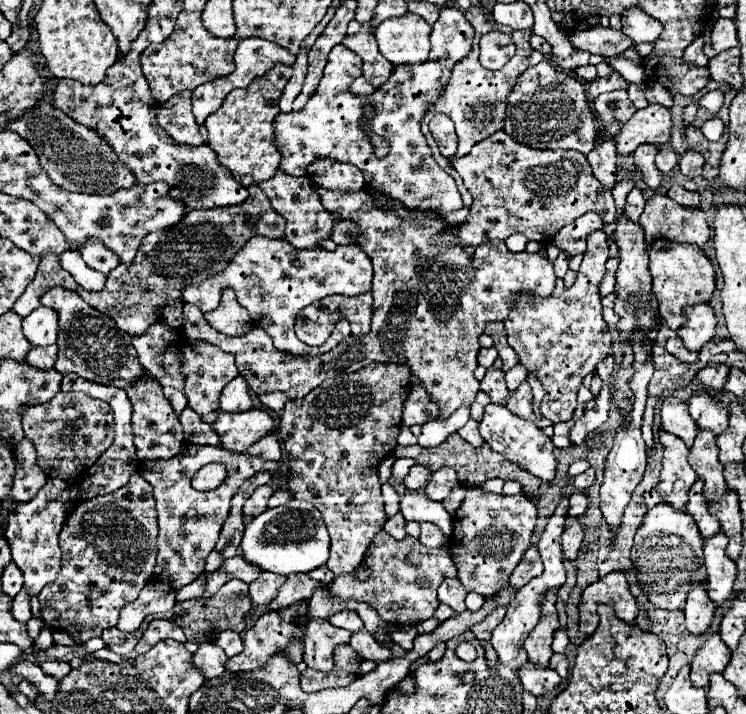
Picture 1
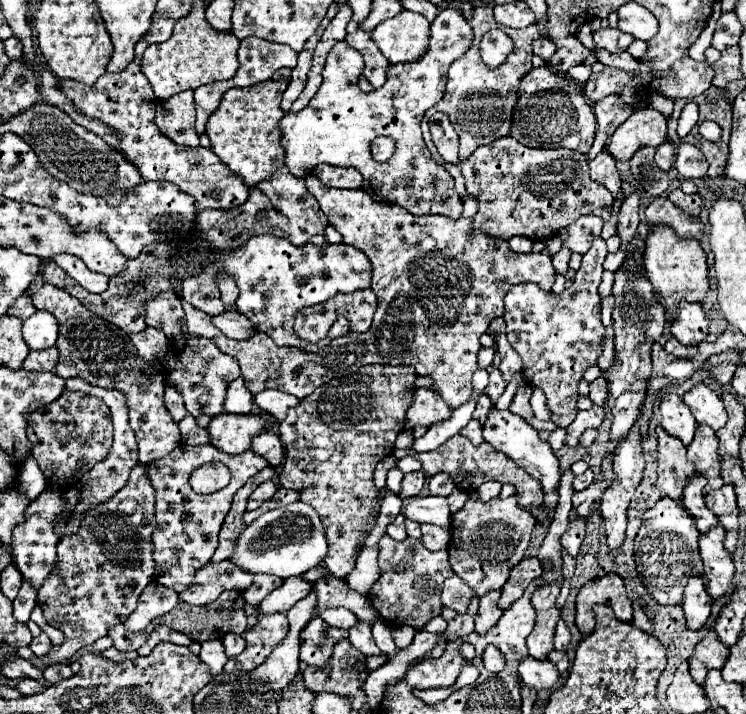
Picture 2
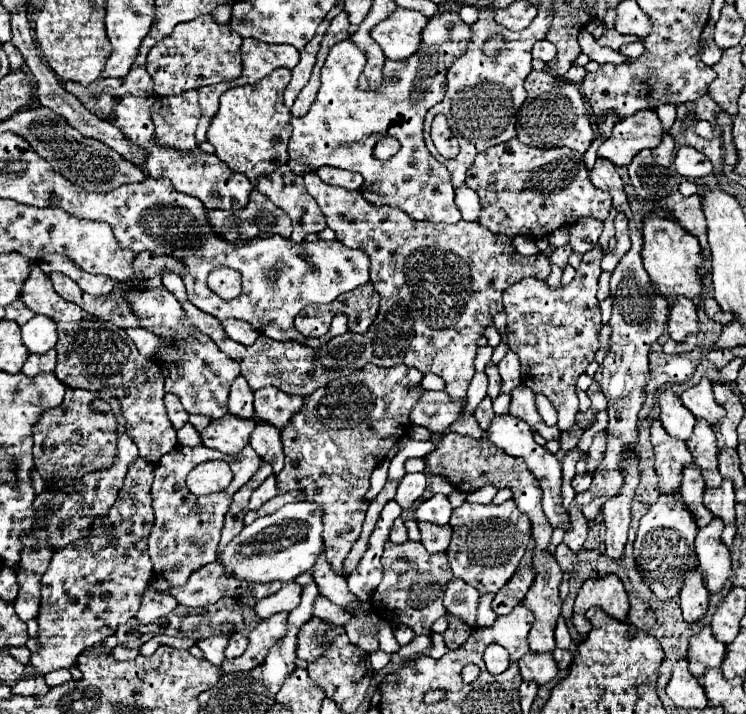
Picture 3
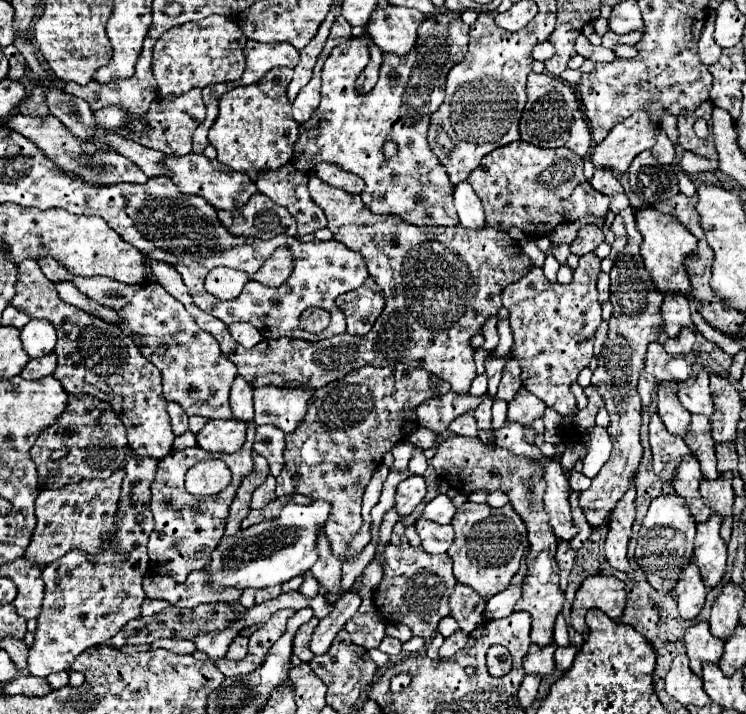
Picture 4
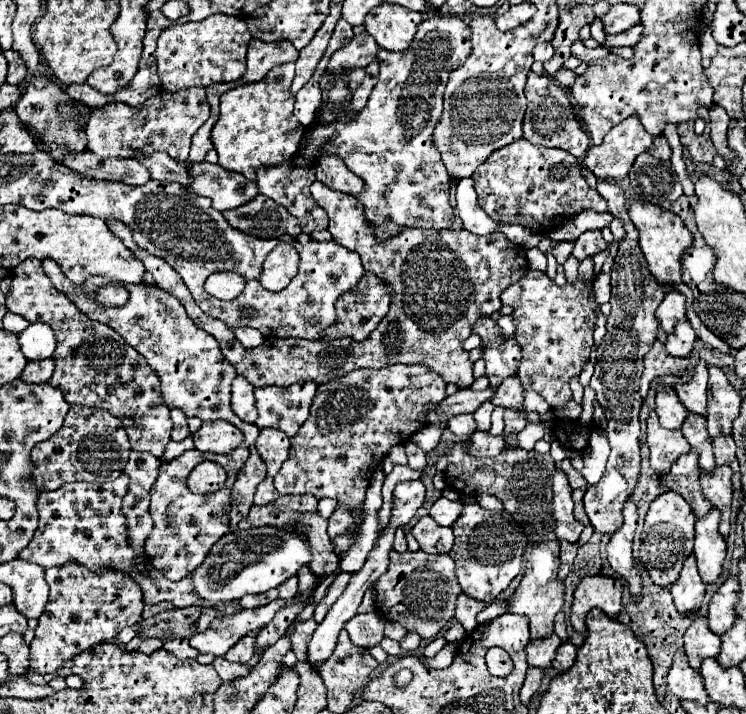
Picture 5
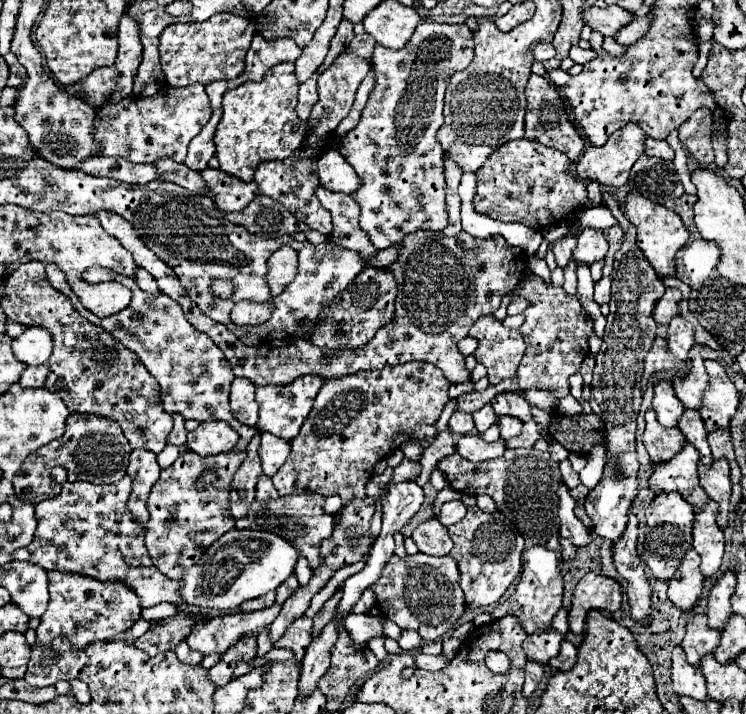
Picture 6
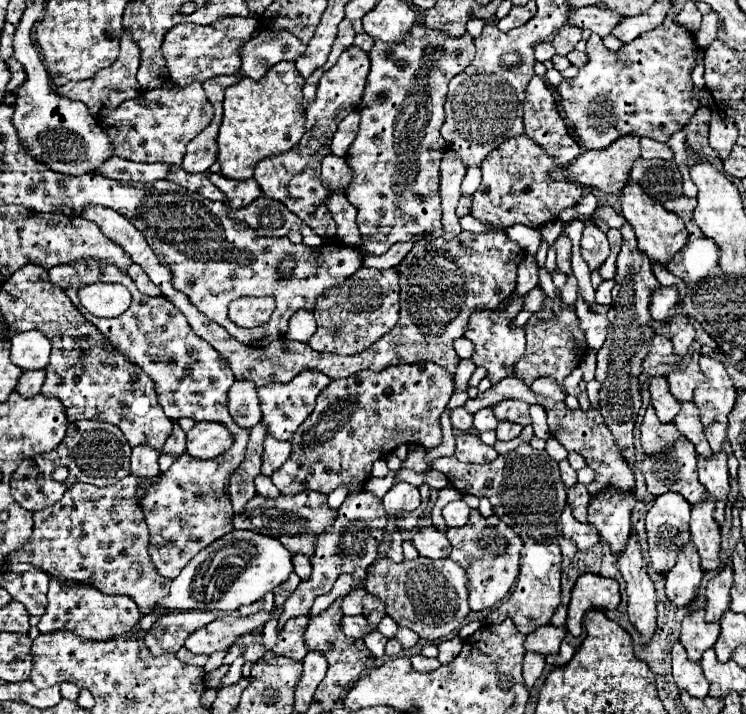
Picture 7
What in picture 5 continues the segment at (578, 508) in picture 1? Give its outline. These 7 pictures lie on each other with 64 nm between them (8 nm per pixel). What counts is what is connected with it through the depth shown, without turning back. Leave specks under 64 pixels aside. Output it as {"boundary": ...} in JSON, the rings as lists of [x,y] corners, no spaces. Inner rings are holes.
{"boundary":[[[596,180],[596,190],[602,198],[608,200],[608,212],[622,220],[626,238],[620,242],[614,266],[612,266],[612,312],[608,316],[608,334],[604,336],[600,348],[596,350],[596,370],[590,380],[590,388],[596,392],[598,404],[604,408],[604,414],[608,418],[608,440],[612,446],[606,470],[598,484],[588,486],[584,494],[584,508],[586,514],[594,526],[596,532],[612,534],[622,524],[622,504],[632,494],[638,474],[640,474],[640,422],[638,412],[642,406],[642,398],[638,394],[638,382],[644,370],[642,358],[652,348],[656,334],[658,334],[658,320],[656,320],[656,308],[660,300],[664,298],[664,286],[656,284],[656,278],[648,272],[648,264],[642,256],[642,250],[638,248],[638,230],[634,228],[628,208],[626,208],[626,196],[624,190],[612,182],[612,180]]]}

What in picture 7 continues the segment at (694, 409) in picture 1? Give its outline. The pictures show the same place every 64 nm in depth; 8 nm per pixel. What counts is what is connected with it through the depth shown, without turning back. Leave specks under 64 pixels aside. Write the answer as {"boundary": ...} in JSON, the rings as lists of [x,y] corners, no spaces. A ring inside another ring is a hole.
{"boundary":[[[694,352],[692,354],[692,362],[684,370],[676,370],[676,372],[672,372],[668,376],[670,392],[680,402],[692,402],[694,400],[696,384],[700,384],[700,380],[704,380],[704,372],[700,372],[698,358],[700,358],[700,354]]]}

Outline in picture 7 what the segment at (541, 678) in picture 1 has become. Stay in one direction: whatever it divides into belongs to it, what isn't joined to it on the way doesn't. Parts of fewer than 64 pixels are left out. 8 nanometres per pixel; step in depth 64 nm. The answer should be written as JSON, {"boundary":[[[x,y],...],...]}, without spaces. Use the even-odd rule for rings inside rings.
{"boundary":[[[552,624],[540,626],[532,634],[526,636],[524,648],[528,652],[536,652],[536,654],[542,654],[542,656],[556,656],[560,642],[564,640],[564,634],[566,634],[564,628],[556,628]]]}

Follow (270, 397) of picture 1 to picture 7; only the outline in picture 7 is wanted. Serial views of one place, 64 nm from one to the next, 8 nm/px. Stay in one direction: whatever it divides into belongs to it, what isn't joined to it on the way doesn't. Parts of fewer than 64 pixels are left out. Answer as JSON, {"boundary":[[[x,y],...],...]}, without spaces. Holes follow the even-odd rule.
{"boundary":[[[304,370],[300,372],[292,382],[288,384],[268,384],[258,388],[258,398],[262,404],[262,424],[268,428],[268,434],[272,434],[278,440],[290,440],[298,426],[308,418],[308,414],[314,410],[316,396],[322,388],[326,388],[332,380],[316,370]]]}

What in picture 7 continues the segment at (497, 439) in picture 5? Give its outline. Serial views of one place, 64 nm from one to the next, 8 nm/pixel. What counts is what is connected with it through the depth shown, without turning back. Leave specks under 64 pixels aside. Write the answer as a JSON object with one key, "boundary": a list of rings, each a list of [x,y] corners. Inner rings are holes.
{"boundary":[[[456,434],[456,458],[460,462],[486,464],[498,458],[494,446],[486,446],[478,434]]]}

